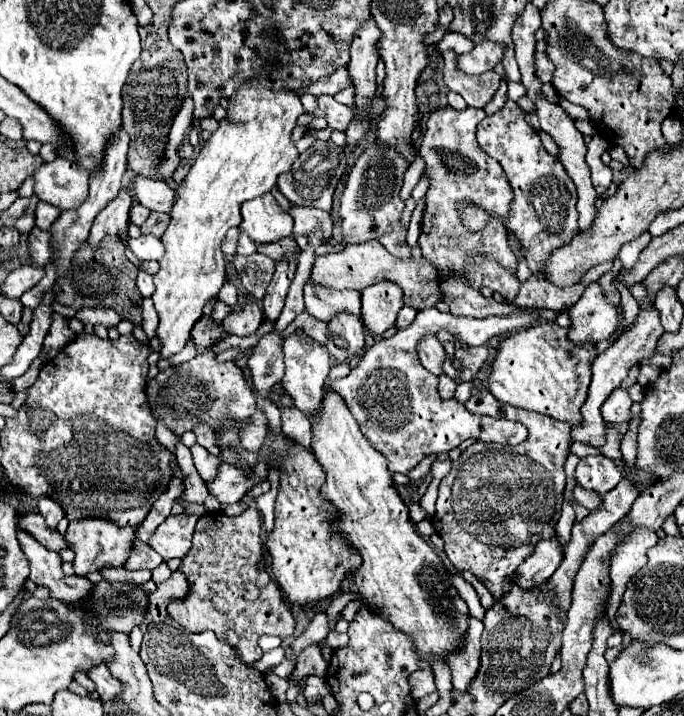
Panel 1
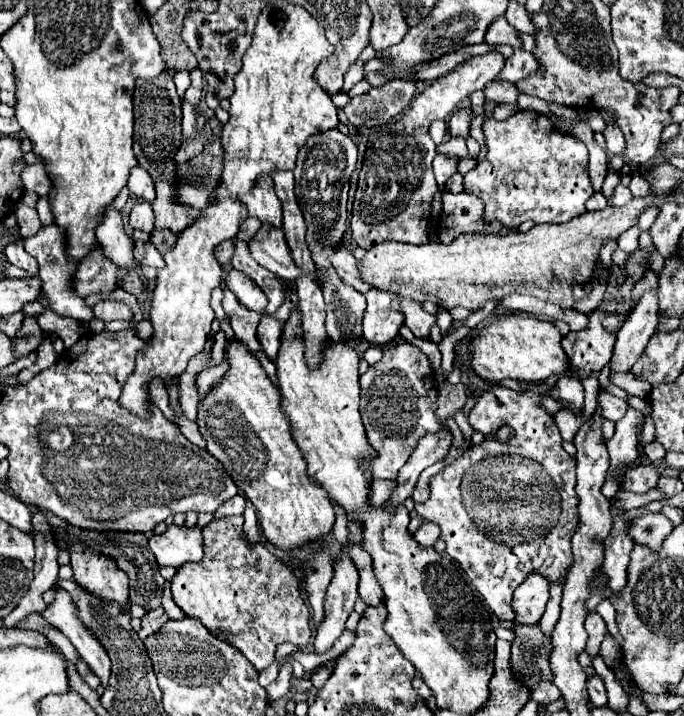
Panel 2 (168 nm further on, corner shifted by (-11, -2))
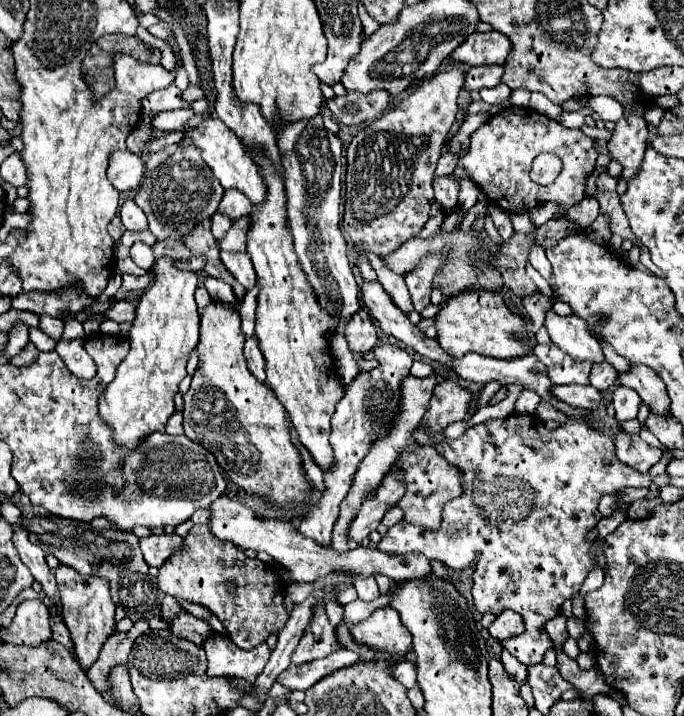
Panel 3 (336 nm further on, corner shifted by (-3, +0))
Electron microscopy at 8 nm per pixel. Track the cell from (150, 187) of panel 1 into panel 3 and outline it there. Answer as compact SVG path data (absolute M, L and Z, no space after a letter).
M118 150L110 158L108 178L120 192L132 192L140 188L140 180L144 180L144 162L128 150Z

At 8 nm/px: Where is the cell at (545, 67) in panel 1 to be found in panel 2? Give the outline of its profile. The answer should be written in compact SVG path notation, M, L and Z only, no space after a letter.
M516 48L512 56L506 58L504 68L496 76L496 80L506 80L506 82L518 82L520 78L526 78L532 70L538 70L536 58L532 58L530 52Z

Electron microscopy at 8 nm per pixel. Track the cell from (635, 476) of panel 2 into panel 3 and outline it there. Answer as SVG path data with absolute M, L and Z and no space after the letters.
M618 432L614 444L616 444L618 460L628 464L640 474L648 474L650 468L662 458L662 452L658 448L652 448L640 436L634 436L634 434Z

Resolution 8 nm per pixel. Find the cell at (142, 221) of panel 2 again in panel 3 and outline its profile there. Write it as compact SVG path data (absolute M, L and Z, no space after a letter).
M126 200L126 202L120 206L120 218L122 218L122 224L126 226L126 230L140 232L140 230L146 230L146 228L148 228L146 216L144 216L142 208L136 206L134 200Z

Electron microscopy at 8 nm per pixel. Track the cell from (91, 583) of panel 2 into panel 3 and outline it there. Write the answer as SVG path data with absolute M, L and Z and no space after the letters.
M60 564L56 568L56 580L58 580L58 588L60 588L64 624L68 626L68 630L72 634L80 666L84 670L88 670L96 662L96 656L100 654L100 648L106 642L106 638L116 628L114 604L110 598L110 584L108 584L108 580L98 578L98 576L82 576L74 568L68 568L66 564Z

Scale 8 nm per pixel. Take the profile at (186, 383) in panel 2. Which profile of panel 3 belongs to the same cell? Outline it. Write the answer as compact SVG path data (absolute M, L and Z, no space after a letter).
M176 410L172 418L168 418L166 432L168 434L182 434L182 412L180 410Z

